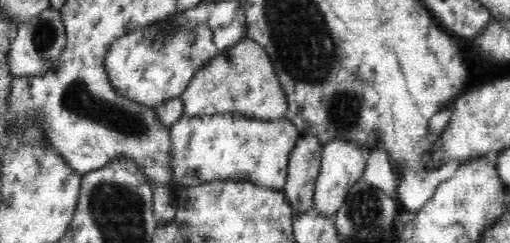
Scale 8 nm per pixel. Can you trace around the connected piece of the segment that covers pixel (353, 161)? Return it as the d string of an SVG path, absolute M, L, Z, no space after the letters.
M333 140L323 147L321 172L317 176L313 194L313 207L317 213L333 220L334 214L337 214L337 211L343 206L353 184L363 177L369 155L369 149L361 149L359 145L349 144L344 140Z

